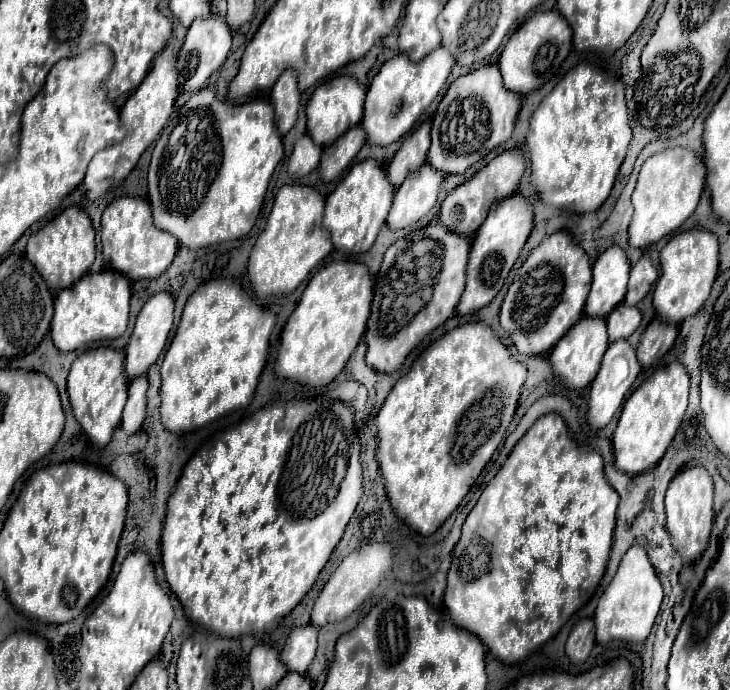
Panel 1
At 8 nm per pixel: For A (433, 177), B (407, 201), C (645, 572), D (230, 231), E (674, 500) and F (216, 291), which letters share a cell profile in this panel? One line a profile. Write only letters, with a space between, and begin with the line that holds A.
A B
C
D
E
F

